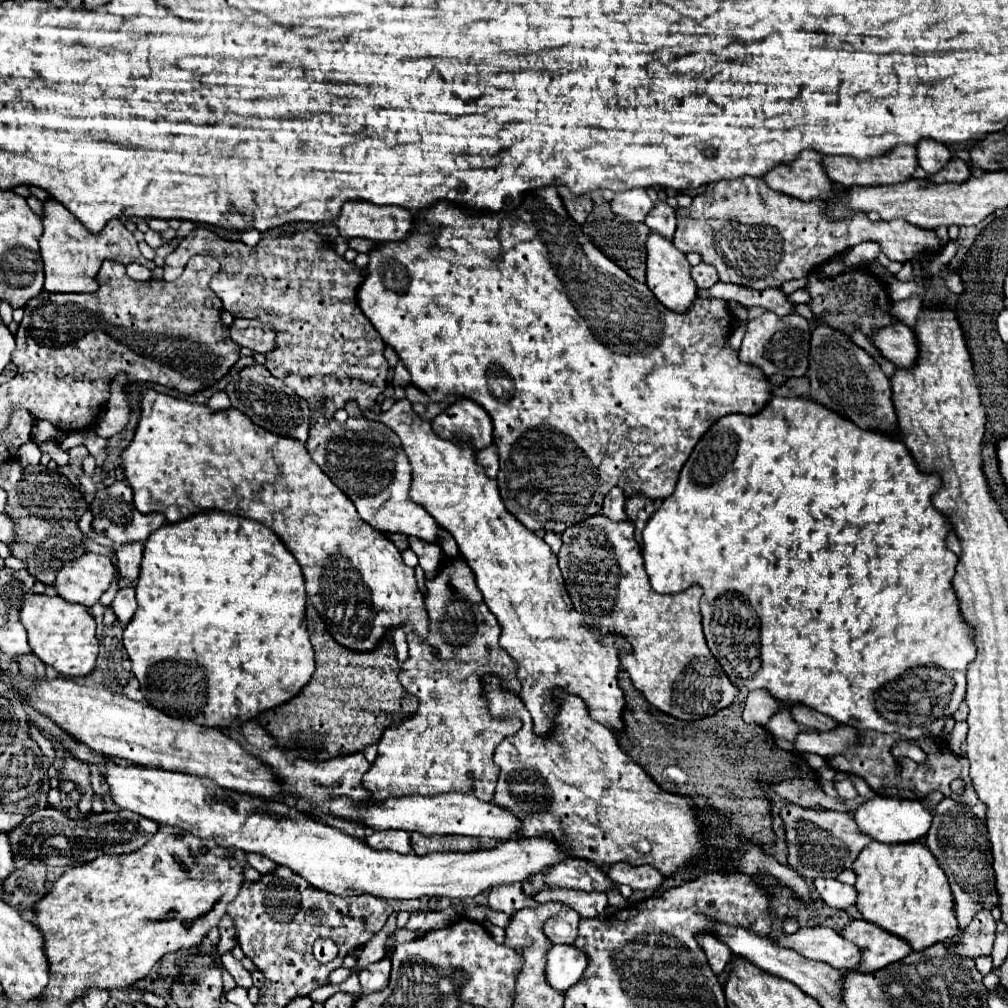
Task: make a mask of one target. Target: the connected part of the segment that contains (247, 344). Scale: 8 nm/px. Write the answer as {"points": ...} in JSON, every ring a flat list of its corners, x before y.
{"points":[[236,318,234,326,230,328,230,336,236,344,260,354,268,354,276,346,276,330,260,320]]}

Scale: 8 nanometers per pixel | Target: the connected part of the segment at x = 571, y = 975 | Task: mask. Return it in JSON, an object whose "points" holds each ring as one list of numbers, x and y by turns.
{"points":[[552,946,546,952,546,982,560,994,566,994,586,970,586,954,574,946]]}

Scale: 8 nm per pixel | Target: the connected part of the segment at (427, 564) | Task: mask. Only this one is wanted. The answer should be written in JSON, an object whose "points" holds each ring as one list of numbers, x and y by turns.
{"points":[[408,538,408,544,410,550,418,556,418,564,422,566,426,578,434,578,442,562,442,548,434,542,422,542,418,538]]}

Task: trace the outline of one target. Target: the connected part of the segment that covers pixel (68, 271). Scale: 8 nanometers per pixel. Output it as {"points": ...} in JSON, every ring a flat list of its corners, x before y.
{"points":[[44,202,46,216,44,222,44,234,40,238,40,254,44,260,44,292,96,292,98,290,98,270,104,260,116,260,124,266,138,262,146,268,154,268,154,264,146,258,142,258,136,238,132,232,124,228,120,220,112,220,106,224,106,228,100,232,100,236,90,234,84,230,84,226,60,204,60,202]]}

